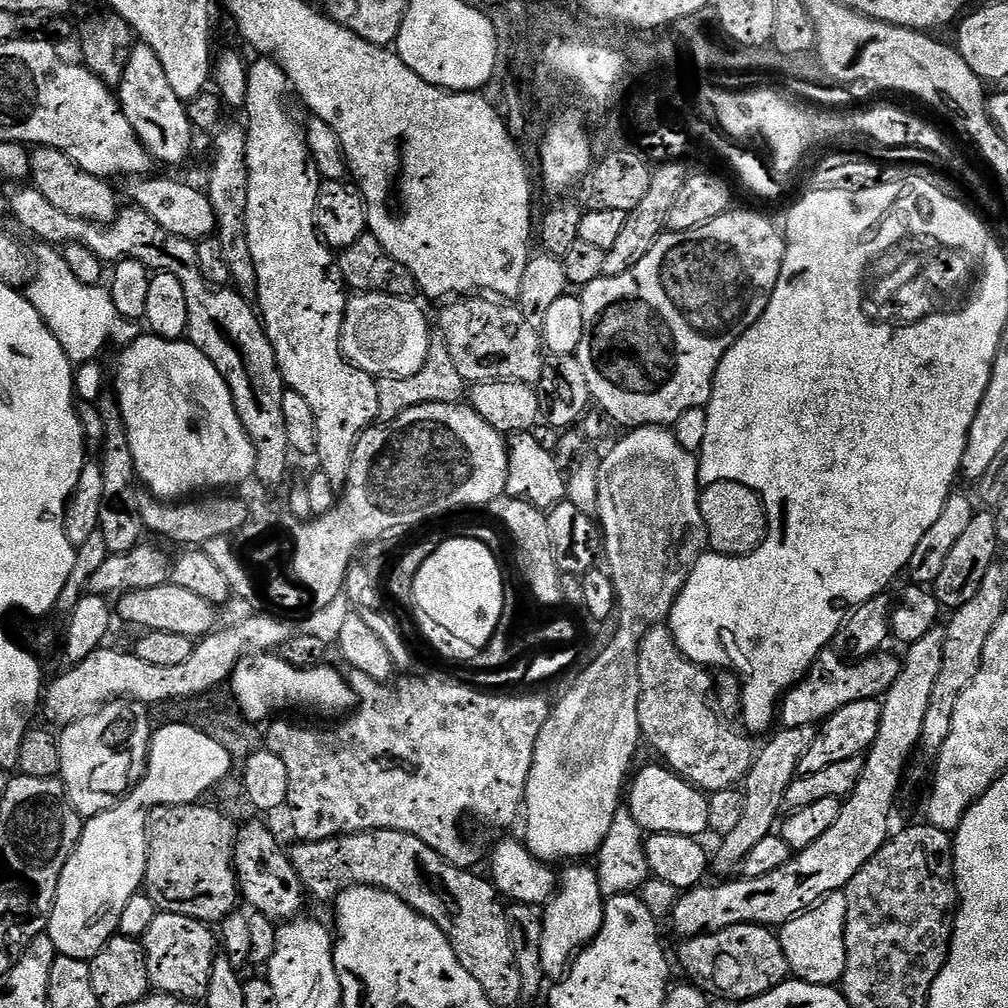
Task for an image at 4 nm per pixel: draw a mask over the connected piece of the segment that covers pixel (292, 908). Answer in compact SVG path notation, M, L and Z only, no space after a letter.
M260 820L240 824L236 833L236 879L245 901L249 900L255 911L277 922L295 920L304 908L306 889L294 870L286 848L276 841L276 836Z

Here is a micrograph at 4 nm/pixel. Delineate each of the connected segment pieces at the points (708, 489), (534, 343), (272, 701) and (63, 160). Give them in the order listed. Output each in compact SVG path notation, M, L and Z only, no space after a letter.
M720 476L700 489L702 522L708 531L708 548L722 554L724 560L752 560L756 552L764 552L764 544L772 540L772 512L764 492L748 480L728 480Z
M476 294L471 298L453 299L444 306L440 312L439 339L446 346L446 350L450 350L450 358L454 358L454 366L458 369L458 374L462 374L465 382L517 380L520 384L539 385L546 349L542 343L541 333L534 326L530 326L526 318L522 318L520 309L515 303L497 302L495 299Z
M258 652L241 656L232 671L230 688L236 691L235 703L245 720L268 722L277 714L288 714L291 708L313 708L316 712L344 712L355 709L358 701L351 683L329 666L295 668L278 654Z
M37 147L31 157L31 183L42 194L42 198L47 198L57 210L62 210L62 214L70 214L70 218L82 218L92 224L111 224L116 219L116 192L105 177L86 174L86 170L79 168L57 148Z

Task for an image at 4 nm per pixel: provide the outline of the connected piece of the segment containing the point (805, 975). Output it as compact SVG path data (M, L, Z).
M831 892L813 908L789 920L779 929L778 935L791 975L807 984L839 985L846 970L845 930L846 898L843 892Z

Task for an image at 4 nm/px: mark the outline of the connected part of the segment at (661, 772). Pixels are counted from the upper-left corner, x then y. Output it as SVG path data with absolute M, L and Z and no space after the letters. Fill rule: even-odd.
M665 765L648 766L642 769L631 781L626 800L627 807L641 829L648 834L674 833L683 836L703 837L703 833L709 831L709 804L707 795L698 788L689 784L683 777L676 775L672 769Z

